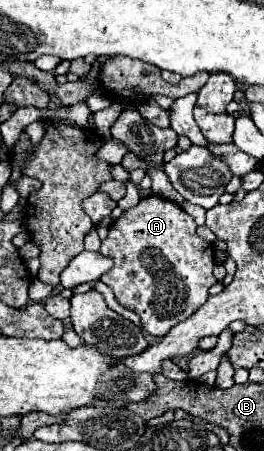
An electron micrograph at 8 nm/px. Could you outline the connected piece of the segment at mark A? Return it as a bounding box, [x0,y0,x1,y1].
[101,194,217,336]

